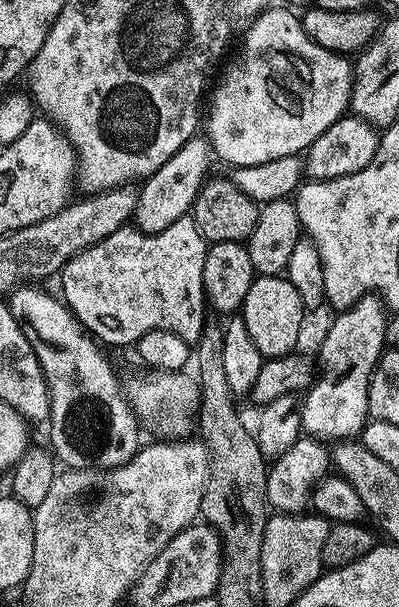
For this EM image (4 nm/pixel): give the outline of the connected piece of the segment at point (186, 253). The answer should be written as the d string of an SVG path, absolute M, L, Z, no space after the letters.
M189 215L175 219L171 227L158 233L143 233L136 227L126 227L107 235L107 239L95 243L90 249L84 249L65 264L59 274L62 293L60 296L74 317L102 346L133 347L147 331L162 329L179 335L179 339L193 347L201 338L207 324L207 302L203 287L203 259L206 248L205 238Z

